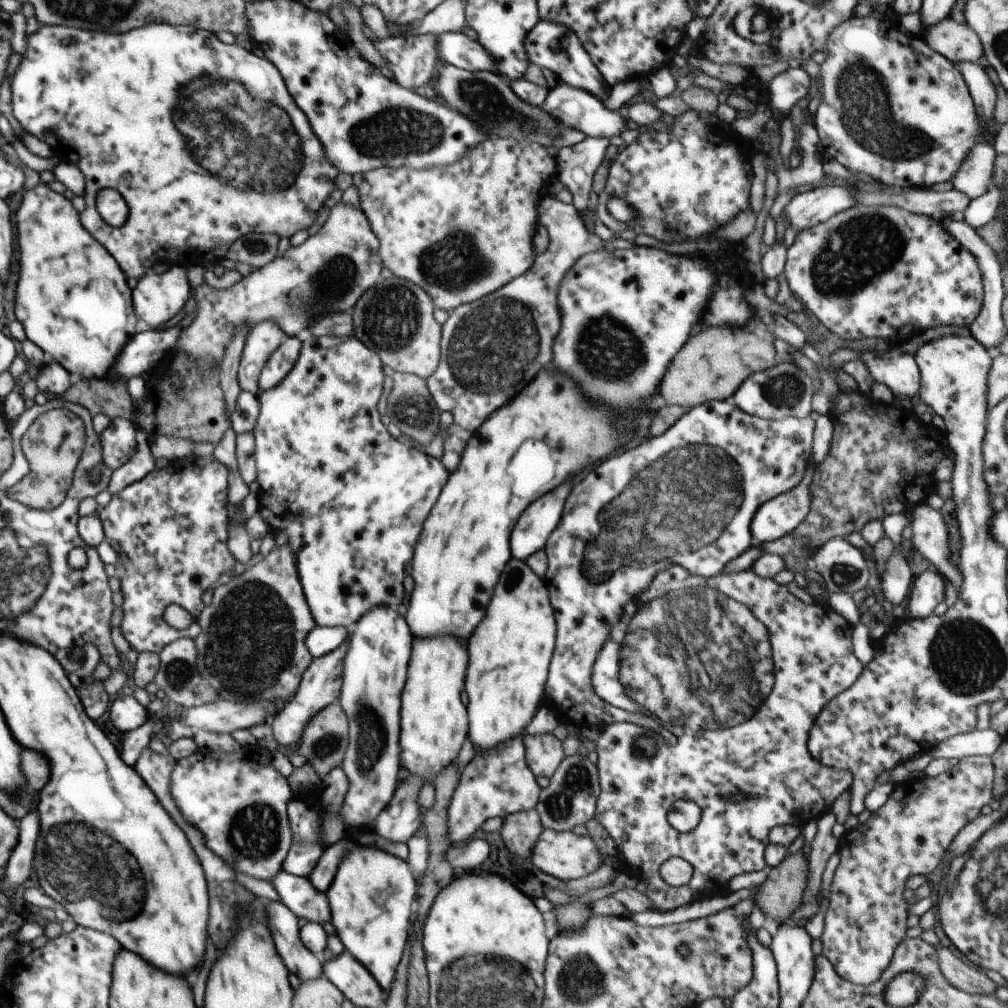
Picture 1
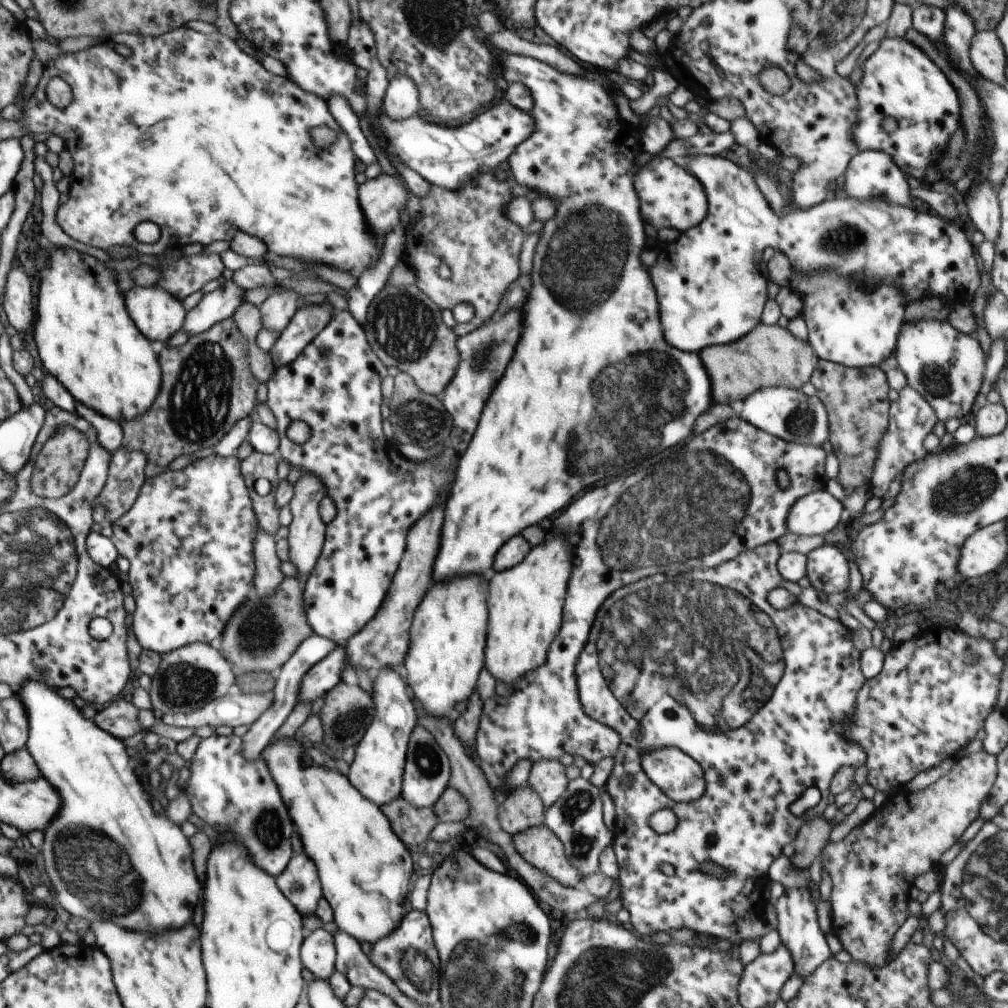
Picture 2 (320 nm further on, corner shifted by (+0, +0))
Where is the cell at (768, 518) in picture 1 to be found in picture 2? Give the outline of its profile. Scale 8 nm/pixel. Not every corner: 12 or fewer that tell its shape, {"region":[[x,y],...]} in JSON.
{"region":[[826,489],[799,498],[787,530],[830,532],[845,506]]}

